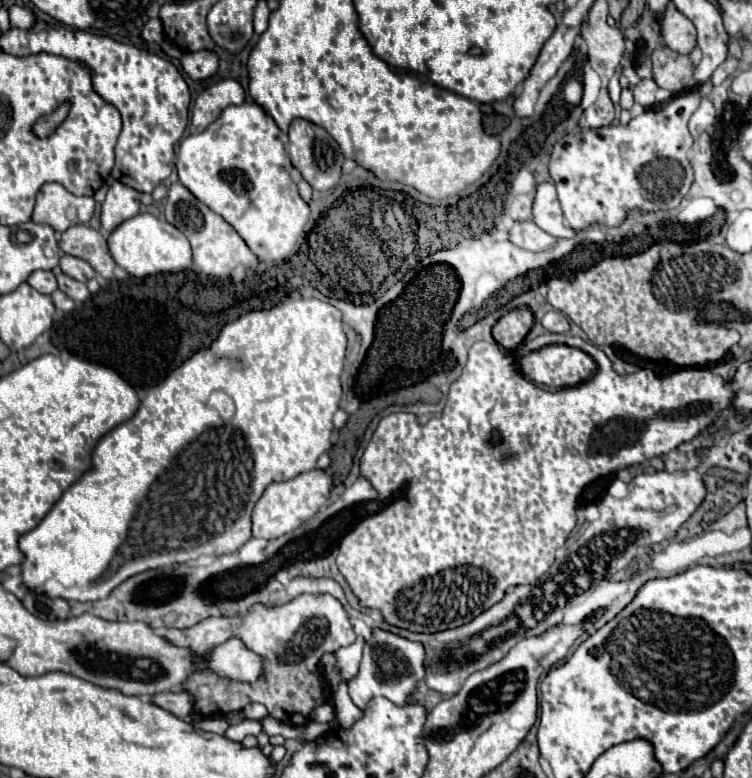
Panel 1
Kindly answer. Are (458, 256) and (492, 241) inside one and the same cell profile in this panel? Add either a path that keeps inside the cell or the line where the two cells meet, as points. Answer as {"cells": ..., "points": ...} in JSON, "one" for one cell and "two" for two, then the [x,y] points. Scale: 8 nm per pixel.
{"cells":"one","points":[[475,253]]}

